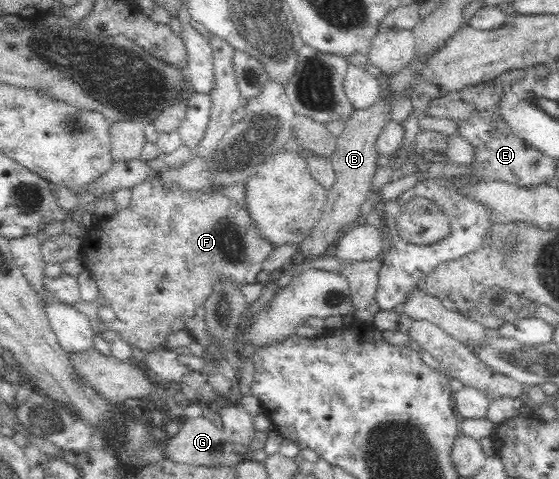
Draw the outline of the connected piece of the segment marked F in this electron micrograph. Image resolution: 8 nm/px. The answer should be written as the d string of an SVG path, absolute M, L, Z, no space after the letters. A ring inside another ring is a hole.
M155 177L134 187L131 205L111 216L99 218L82 240L85 241L83 266L97 282L99 295L92 303L81 302L79 311L89 319L93 333L119 331L123 341L142 351L151 347L167 347L169 333L186 330L186 322L195 315L195 307L215 292L217 284L225 282L240 291L243 285L258 283L259 273L264 270L265 261L276 246L251 216L243 181L192 195L179 191L165 193L155 182ZM100 307L112 309L116 319L103 321L97 313Z

